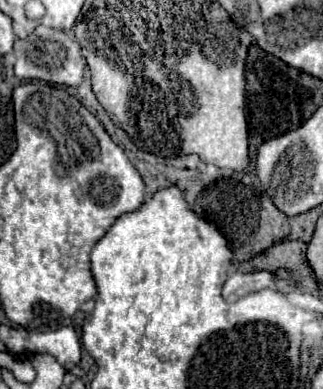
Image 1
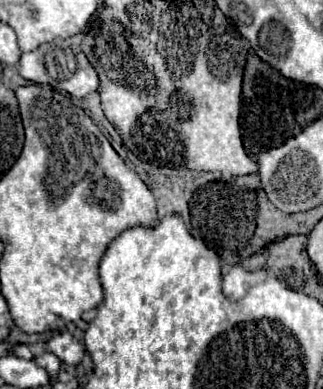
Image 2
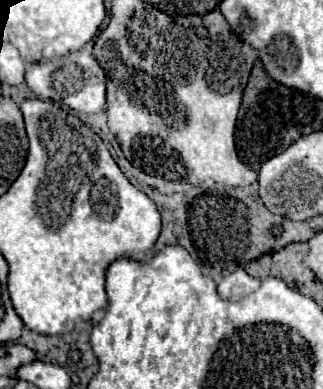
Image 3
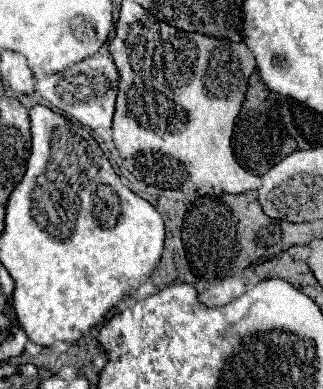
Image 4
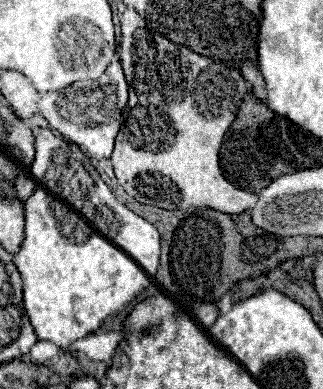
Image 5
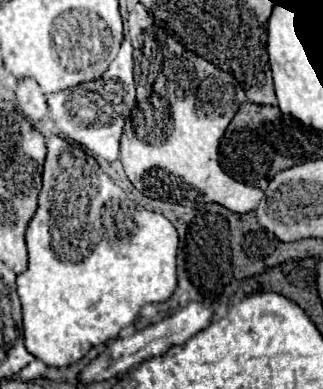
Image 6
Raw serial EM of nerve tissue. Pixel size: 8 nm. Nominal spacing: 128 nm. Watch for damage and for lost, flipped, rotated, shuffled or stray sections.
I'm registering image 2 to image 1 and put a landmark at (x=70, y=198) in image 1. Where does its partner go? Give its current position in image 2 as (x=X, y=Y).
(x=74, y=195)

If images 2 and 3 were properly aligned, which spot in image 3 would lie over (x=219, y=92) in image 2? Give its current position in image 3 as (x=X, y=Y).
(x=219, y=96)

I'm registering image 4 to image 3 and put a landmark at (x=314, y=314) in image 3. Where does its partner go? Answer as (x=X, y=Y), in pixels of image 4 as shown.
(x=316, y=313)

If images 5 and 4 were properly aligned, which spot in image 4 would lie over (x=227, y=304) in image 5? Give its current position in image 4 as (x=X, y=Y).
(x=235, y=292)

